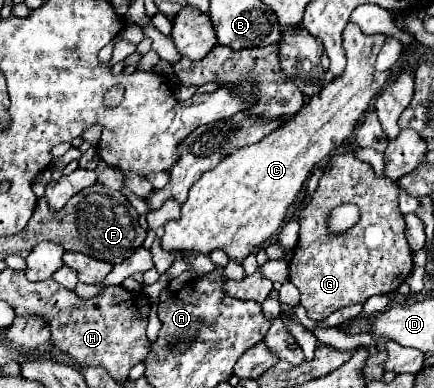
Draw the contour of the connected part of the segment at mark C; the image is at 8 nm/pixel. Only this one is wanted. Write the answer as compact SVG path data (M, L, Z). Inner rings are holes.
M349 22L343 32L343 50L347 56L347 66L343 70L343 76L337 76L335 80L323 84L319 94L311 96L309 102L303 104L303 108L295 116L283 120L283 124L275 128L271 134L267 134L261 142L239 148L237 152L223 158L217 168L205 172L191 186L189 198L181 206L179 222L165 224L161 248L167 252L197 250L203 254L209 254L211 250L219 248L219 250L225 250L229 258L235 258L241 262L249 252L253 252L255 246L261 246L265 240L269 240L281 228L287 208L295 202L295 198L303 190L303 184L313 172L313 168L321 164L333 150L337 150L353 134L355 126L367 112L369 104L381 94L381 88L395 78L397 70L401 70L401 68L391 68L385 72L375 70L375 60L385 42L387 42L387 34L375 34L371 38L365 38L365 34L355 24Z

